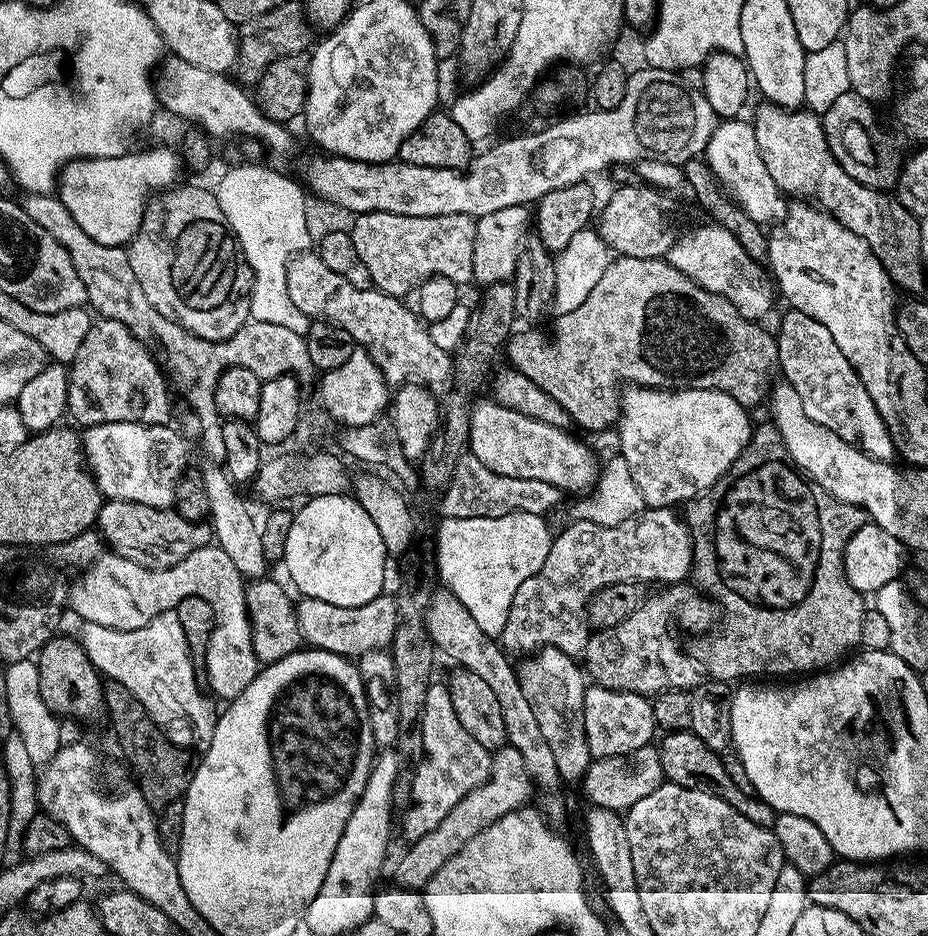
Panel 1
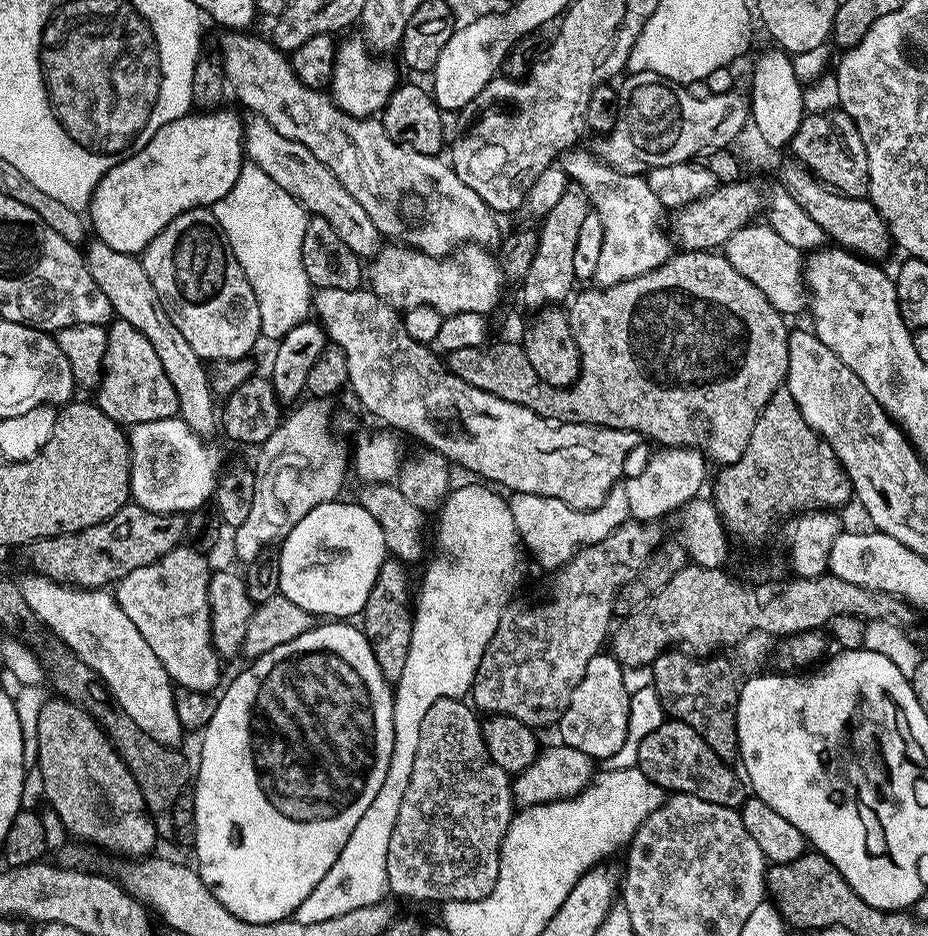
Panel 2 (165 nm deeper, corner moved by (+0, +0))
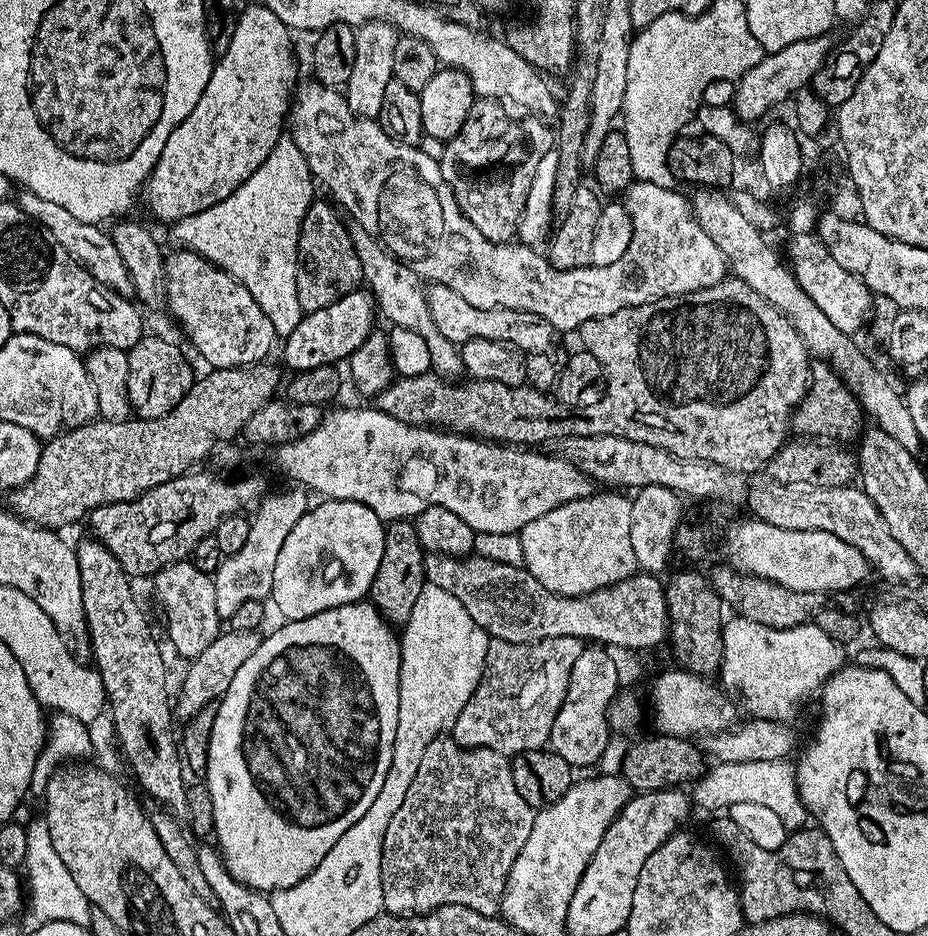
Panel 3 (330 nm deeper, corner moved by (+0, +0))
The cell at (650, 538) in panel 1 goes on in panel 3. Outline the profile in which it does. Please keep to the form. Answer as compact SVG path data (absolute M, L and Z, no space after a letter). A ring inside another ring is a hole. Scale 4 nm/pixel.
M577 636L546 638L533 644L490 639L481 680L450 729L451 739L463 748L489 748L509 758L526 750L544 748L550 741L554 718L570 686L570 670L574 670L574 662L578 662L578 654L582 654L584 647L585 641L579 640Z

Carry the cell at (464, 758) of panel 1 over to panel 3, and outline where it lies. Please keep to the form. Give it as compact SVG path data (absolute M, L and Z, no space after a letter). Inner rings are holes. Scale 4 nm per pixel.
M447 735L439 736L422 754L422 762L418 765L418 774L414 774L414 782L410 782L410 790L406 790L406 798L402 806L390 818L390 826L386 826L386 834L382 842L382 866L380 867L380 885L384 899L383 911L393 916L414 916L422 912L430 912L438 906L457 904L470 906L470 910L478 910L478 914L494 916L499 913L500 899L504 896L504 887L508 881L510 870L522 850L526 846L526 838L530 838L530 830L534 826L536 812L518 794L518 786L514 786L512 765L509 757L498 754L489 748L463 748Z

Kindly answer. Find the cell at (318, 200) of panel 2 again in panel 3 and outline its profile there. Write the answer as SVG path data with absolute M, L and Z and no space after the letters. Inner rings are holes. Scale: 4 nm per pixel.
M352 222L348 224L348 233L354 242L354 250L360 259L363 283L367 291L372 293L376 302L379 315L389 320L389 325L406 330L414 330L414 334L422 334L422 342L430 350L430 362L432 371L438 376L456 378L464 372L464 363L460 357L460 349L452 344L438 326L434 326L434 318L430 318L430 306L428 305L428 293L425 281L421 280L410 266L402 264L398 258L394 258L386 252L381 244L376 241L361 224Z

